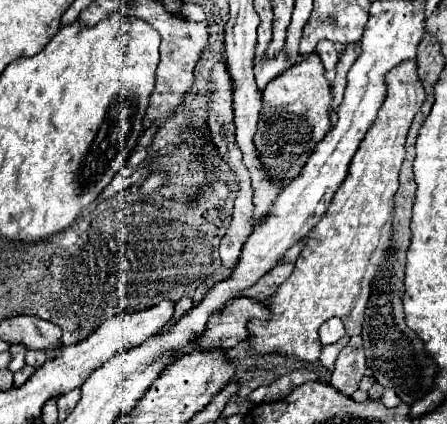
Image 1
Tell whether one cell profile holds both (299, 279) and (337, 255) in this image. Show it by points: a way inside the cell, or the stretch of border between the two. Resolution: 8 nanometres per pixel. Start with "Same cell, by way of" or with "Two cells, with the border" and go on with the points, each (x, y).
Same cell, by way of (308, 269)

